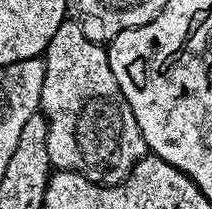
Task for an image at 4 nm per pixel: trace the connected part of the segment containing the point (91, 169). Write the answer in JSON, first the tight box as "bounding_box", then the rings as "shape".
{"bounding_box":[39,21,149,187],"shape":[[[64,21],[53,33],[53,41],[49,41],[45,58],[45,77],[39,105],[41,114],[49,125],[49,157],[52,168],[60,171],[76,171],[89,181],[98,183],[100,187],[116,187],[129,177],[137,161],[148,154],[149,148],[141,129],[137,125],[137,117],[133,117],[133,109],[129,101],[121,93],[121,85],[117,85],[117,77],[113,77],[113,69],[109,69],[109,57],[106,46],[94,43],[73,21]]]}

